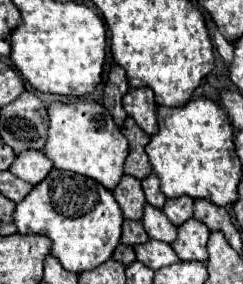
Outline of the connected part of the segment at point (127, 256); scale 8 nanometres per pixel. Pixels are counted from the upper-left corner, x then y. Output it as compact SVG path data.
M120 244L118 248L116 248L116 252L114 252L114 256L112 256L114 260L118 260L118 262L124 262L126 266L128 264L132 264L134 260L136 260L136 256L134 256L134 250L132 248L128 248L128 246L124 246L124 244Z

